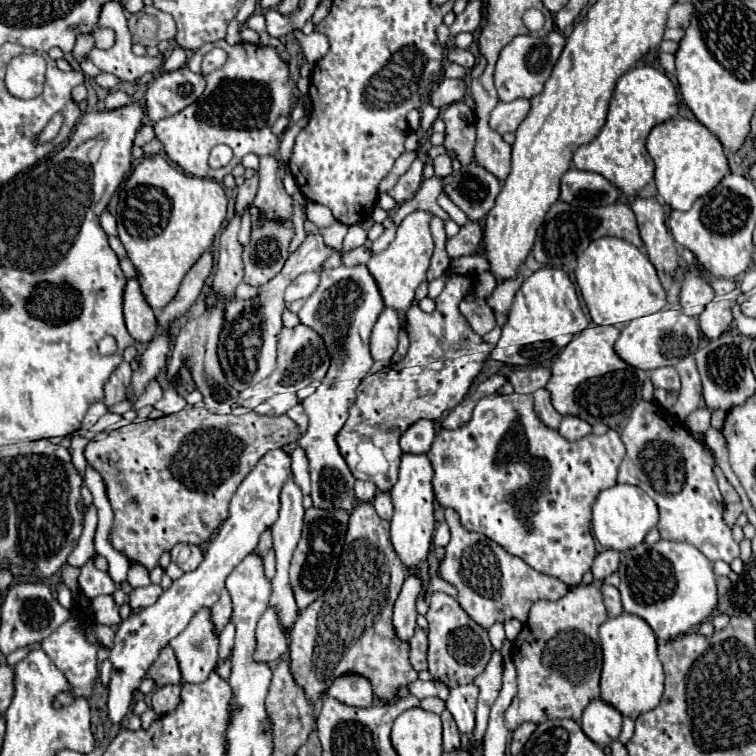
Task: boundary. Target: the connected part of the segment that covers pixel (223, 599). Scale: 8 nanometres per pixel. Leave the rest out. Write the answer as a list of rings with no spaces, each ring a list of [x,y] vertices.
[[[224,588],[224,592],[220,594],[220,600],[212,606],[212,622],[214,622],[218,632],[226,626],[230,616],[232,616],[232,600],[228,596],[228,590]]]

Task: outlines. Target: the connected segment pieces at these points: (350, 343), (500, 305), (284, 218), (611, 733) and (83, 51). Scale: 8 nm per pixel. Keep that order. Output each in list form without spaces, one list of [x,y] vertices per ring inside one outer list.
[[[352,266],[346,270],[332,270],[332,276],[322,278],[316,292],[306,300],[298,318],[302,324],[310,326],[326,344],[330,356],[330,368],[316,388],[316,392],[302,400],[302,406],[308,414],[310,426],[306,434],[298,440],[300,448],[304,448],[308,464],[310,464],[310,478],[312,478],[312,502],[314,508],[340,508],[352,514],[356,504],[354,496],[354,482],[344,456],[340,456],[340,448],[336,448],[336,432],[348,420],[348,408],[354,404],[356,388],[362,378],[368,374],[370,366],[374,364],[368,338],[372,326],[380,312],[384,310],[382,296],[376,288],[374,278],[370,276],[366,266]]]
[[[518,276],[516,280],[506,280],[506,282],[502,282],[487,298],[487,304],[494,312],[504,312],[504,310],[508,310],[508,308],[512,306],[512,300],[514,300],[520,284],[522,284],[522,276]]]
[[[262,156],[260,158],[260,186],[254,198],[254,206],[260,210],[260,218],[252,222],[252,232],[250,232],[250,242],[242,250],[242,262],[244,262],[244,282],[250,286],[264,286],[270,282],[284,266],[288,258],[288,248],[294,238],[294,206],[292,206],[292,196],[286,194],[282,180],[288,174],[288,170],[276,160],[274,156]]]
[[[600,698],[592,700],[582,716],[584,734],[600,746],[610,746],[622,730],[622,714]]]
[[[92,32],[78,34],[76,46],[74,46],[74,58],[76,58],[76,62],[82,62],[92,48],[94,48],[94,36],[92,36]]]

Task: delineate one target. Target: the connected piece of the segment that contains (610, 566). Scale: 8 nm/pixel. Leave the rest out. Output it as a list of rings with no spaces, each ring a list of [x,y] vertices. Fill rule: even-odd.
[[[604,550],[604,552],[600,552],[594,558],[594,564],[592,564],[594,580],[602,582],[606,576],[610,576],[612,572],[618,570],[618,564],[620,564],[620,558],[618,558],[616,550]]]

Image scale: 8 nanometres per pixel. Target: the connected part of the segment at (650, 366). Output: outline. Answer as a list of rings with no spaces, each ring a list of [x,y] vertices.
[[[662,308],[660,312],[636,318],[632,322],[616,324],[614,328],[620,330],[618,340],[614,344],[616,354],[626,364],[632,364],[634,368],[640,368],[640,370],[656,370],[660,366],[676,366],[684,356],[690,356],[700,348],[698,320],[692,316],[686,316],[680,310],[663,310]]]

